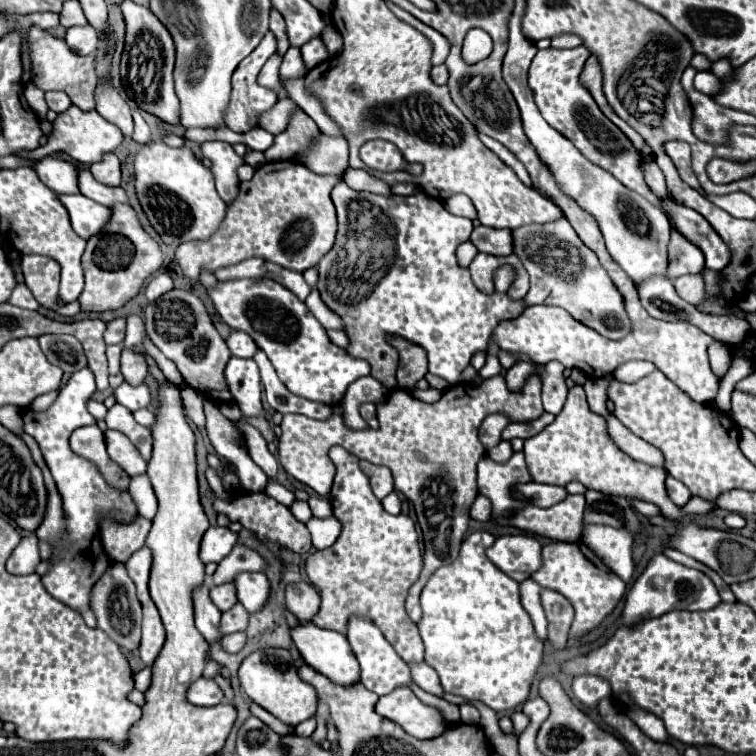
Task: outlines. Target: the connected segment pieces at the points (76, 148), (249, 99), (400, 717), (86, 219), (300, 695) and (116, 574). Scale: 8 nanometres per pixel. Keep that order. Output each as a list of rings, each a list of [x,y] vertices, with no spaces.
[[[71,105],[65,113],[57,115],[57,119],[53,121],[53,137],[51,137],[51,147],[39,147],[35,151],[19,151],[19,155],[23,157],[33,157],[33,159],[41,159],[47,157],[49,153],[55,151],[63,151],[67,153],[73,161],[77,163],[97,163],[97,159],[103,159],[105,153],[115,151],[119,145],[123,143],[123,133],[109,123],[107,119],[103,119],[95,109],[93,111],[81,111],[79,107]]]
[[[267,31],[265,37],[261,39],[259,47],[253,49],[253,51],[237,65],[237,69],[235,69],[235,73],[233,73],[233,93],[231,93],[231,103],[229,103],[229,107],[227,107],[229,111],[225,113],[225,121],[229,123],[229,129],[235,131],[235,133],[245,133],[245,131],[256,127],[258,125],[257,117],[264,111],[267,111],[267,109],[271,109],[271,107],[275,105],[275,101],[277,101],[277,95],[275,95],[271,89],[265,89],[265,87],[261,87],[261,85],[257,83],[257,75],[259,75],[263,65],[265,65],[265,61],[275,53],[275,43],[277,43],[277,39],[275,39],[273,31]]]
[[[399,687],[389,695],[379,697],[375,711],[399,723],[409,735],[417,739],[431,739],[441,735],[445,721],[437,709],[423,705],[409,687]]]
[[[61,195],[61,203],[69,211],[71,225],[77,235],[89,239],[109,223],[109,211],[105,205],[99,205],[85,195]]]
[[[261,649],[261,651],[251,653],[241,663],[239,685],[251,701],[255,701],[257,705],[261,705],[263,709],[273,713],[279,721],[283,721],[291,727],[295,727],[301,721],[315,715],[317,693],[309,683],[299,679],[297,665],[295,665],[293,657],[289,655],[289,651],[285,651],[285,649]]]
[[[113,561],[101,579],[95,583],[92,592],[89,607],[95,613],[97,627],[103,629],[117,645],[133,651],[139,647],[141,639],[141,603],[135,597],[135,583],[127,575],[127,569],[123,563]]]

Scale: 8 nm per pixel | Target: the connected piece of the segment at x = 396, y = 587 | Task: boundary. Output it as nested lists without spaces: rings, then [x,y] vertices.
[[[333,447],[329,457],[337,469],[329,501],[333,515],[341,523],[341,535],[333,547],[315,551],[305,561],[305,571],[313,587],[321,595],[321,609],[313,623],[321,629],[333,629],[345,635],[345,627],[353,615],[361,615],[375,623],[385,639],[393,645],[405,663],[423,661],[423,639],[417,625],[405,613],[405,597],[417,581],[423,555],[419,535],[407,515],[389,515],[381,501],[373,495],[369,479],[359,469],[359,459],[343,447]]]

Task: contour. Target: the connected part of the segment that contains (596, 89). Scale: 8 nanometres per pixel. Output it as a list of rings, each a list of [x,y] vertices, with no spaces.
[[[589,57],[583,71],[581,71],[581,83],[587,87],[587,91],[593,95],[593,99],[597,101],[599,109],[609,117],[609,119],[615,119],[615,113],[611,111],[605,95],[603,95],[603,89],[601,89],[601,81],[603,81],[603,75],[601,75],[601,67],[599,67],[599,61],[597,57]]]

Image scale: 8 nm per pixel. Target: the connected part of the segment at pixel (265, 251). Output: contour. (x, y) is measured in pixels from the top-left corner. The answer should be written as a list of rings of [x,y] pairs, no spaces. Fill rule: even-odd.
[[[295,161],[265,163],[257,167],[251,181],[241,183],[237,199],[227,207],[221,229],[207,241],[181,243],[175,249],[175,261],[193,281],[199,281],[201,271],[215,273],[249,257],[261,257],[299,273],[317,267],[333,249],[337,235],[337,215],[331,201],[331,189],[337,181],[337,175],[317,175]]]

